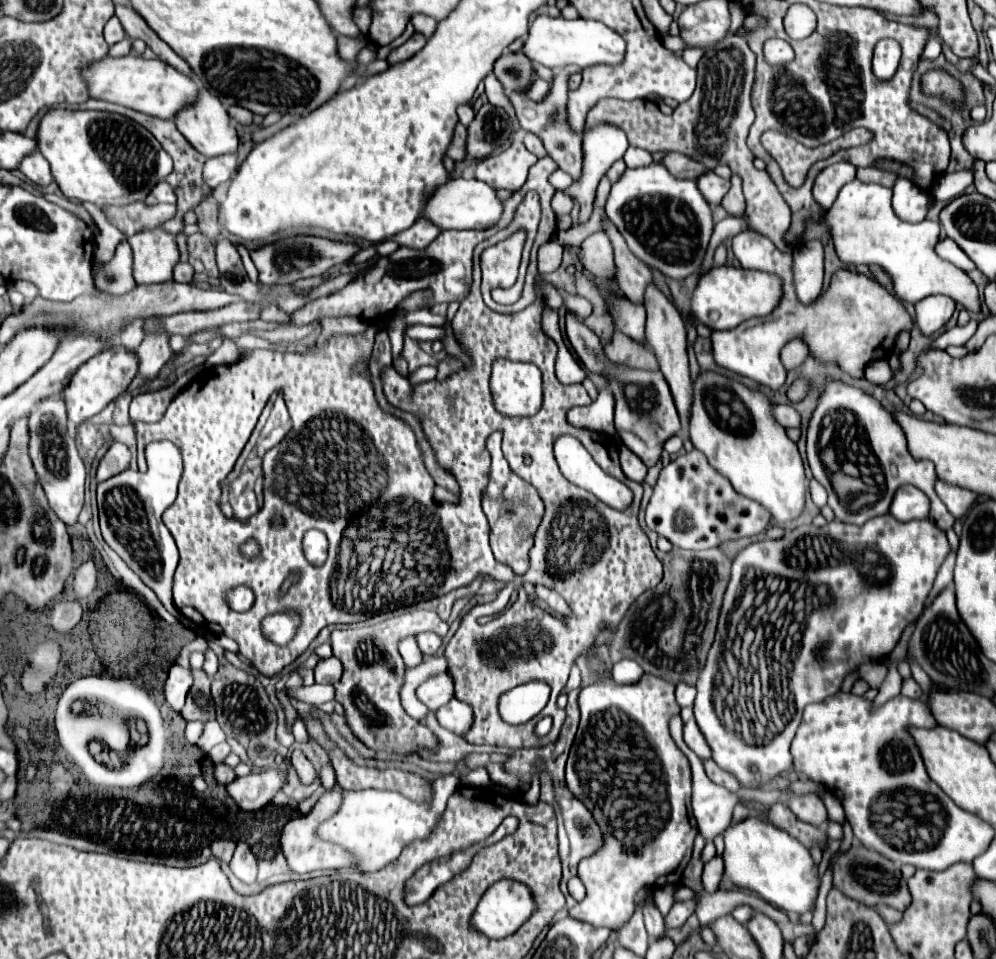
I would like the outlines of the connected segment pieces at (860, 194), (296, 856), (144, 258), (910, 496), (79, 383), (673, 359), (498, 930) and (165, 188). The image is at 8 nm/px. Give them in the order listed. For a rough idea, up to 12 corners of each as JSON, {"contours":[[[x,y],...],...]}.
{"contours":[[[852,180],[826,216],[846,266],[882,266],[896,296],[946,294],[976,284],[934,252],[939,223],[902,222],[892,190]],[[324,792],[308,814],[286,822],[280,850],[294,872],[350,866],[346,850],[322,842],[318,824],[338,810]],[[160,228],[128,238],[134,280],[172,280],[180,260],[176,236]],[[902,486],[890,514],[900,522],[928,518],[930,500]],[[106,348],[64,390],[82,424],[128,390],[136,352]],[[652,282],[646,340],[688,424],[692,380],[686,324]],[[526,884],[484,892],[472,924],[488,938],[514,934],[536,910]],[[168,182],[156,184],[146,196],[148,204],[176,202]]]}

